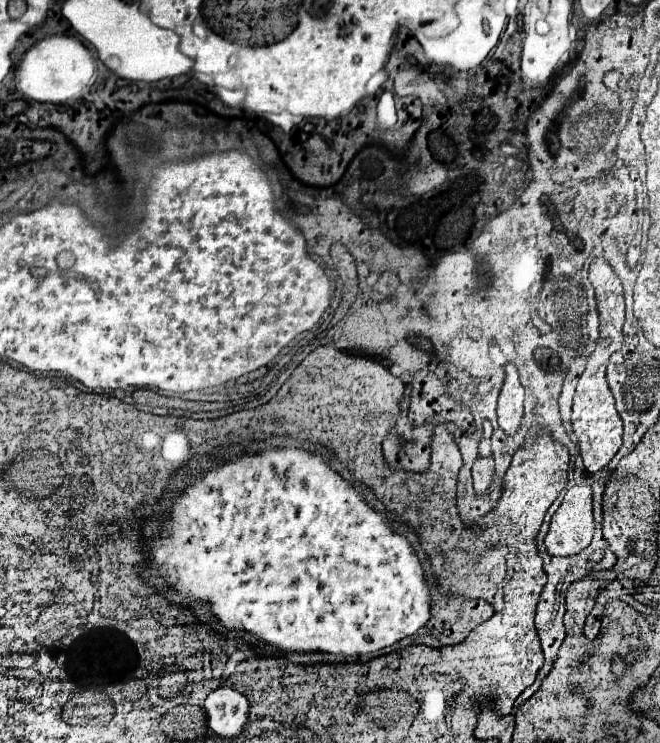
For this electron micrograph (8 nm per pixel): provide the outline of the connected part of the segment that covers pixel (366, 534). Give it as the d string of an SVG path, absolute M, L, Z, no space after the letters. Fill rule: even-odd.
M295 446L267 448L259 454L245 454L231 462L215 462L209 472L191 480L171 506L171 512L161 526L159 538L155 540L149 558L153 570L157 570L177 594L205 604L215 620L223 624L223 628L245 630L257 636L261 642L271 644L283 652L329 652L335 656L371 654L385 646L393 646L407 636L413 636L431 618L429 584L411 542L397 534L395 528L365 502L363 494L355 490L353 484L343 480L321 454Z

